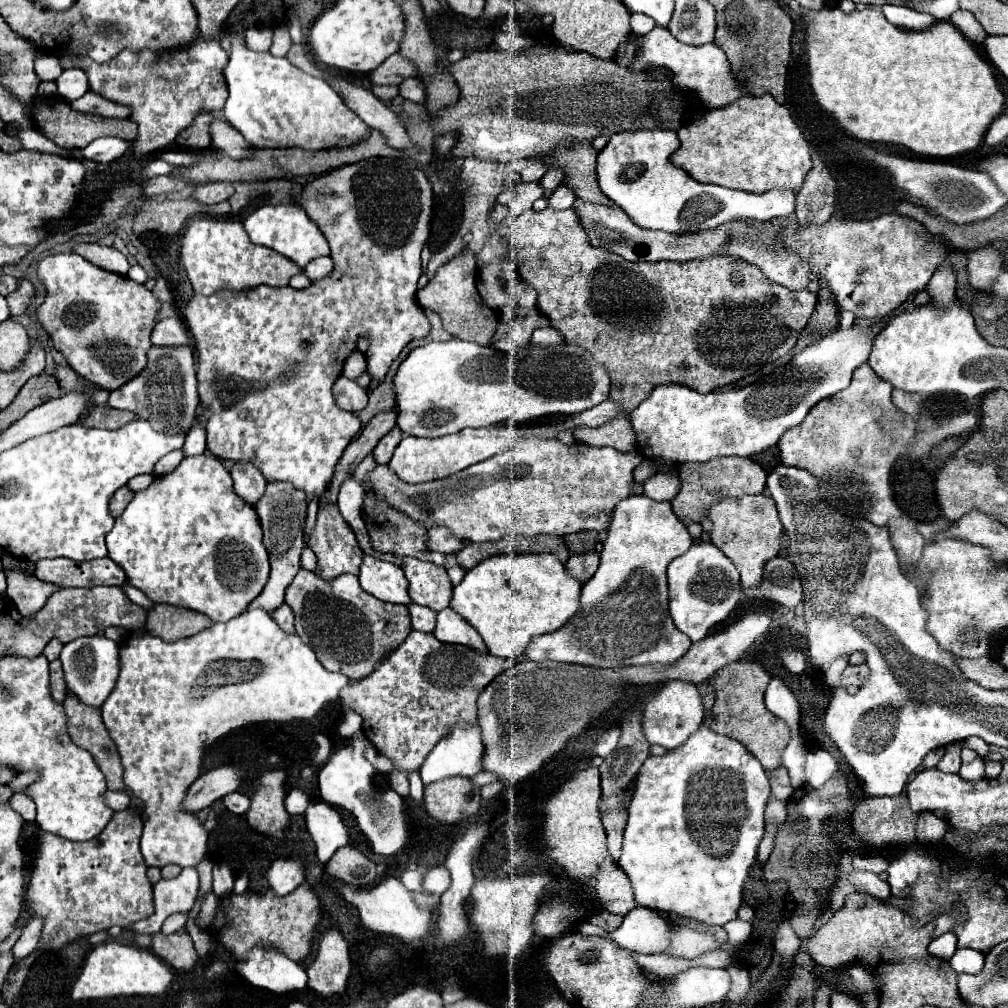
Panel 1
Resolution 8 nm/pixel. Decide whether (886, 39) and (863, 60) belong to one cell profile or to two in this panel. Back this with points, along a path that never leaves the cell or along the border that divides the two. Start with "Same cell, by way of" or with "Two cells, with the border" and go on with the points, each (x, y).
Same cell, by way of (881, 54)

